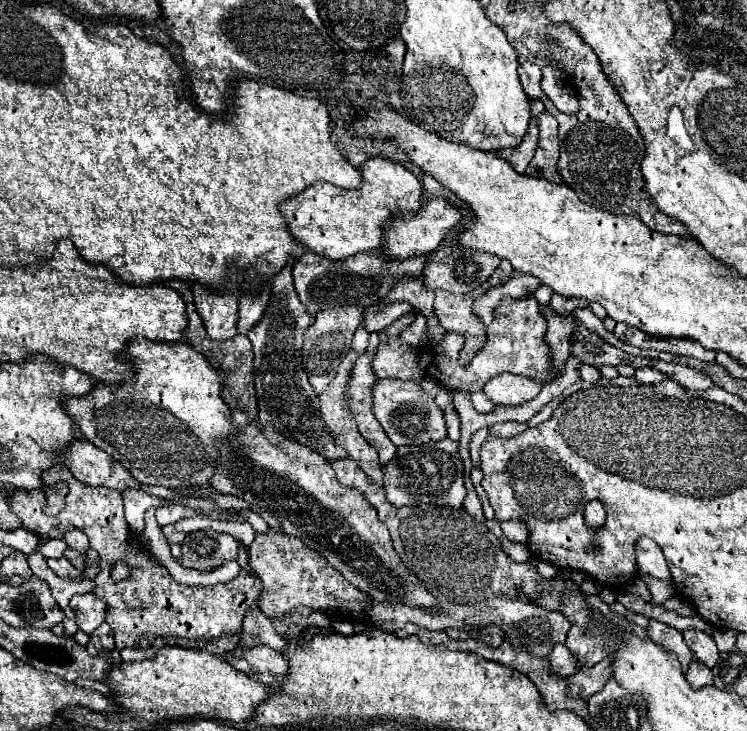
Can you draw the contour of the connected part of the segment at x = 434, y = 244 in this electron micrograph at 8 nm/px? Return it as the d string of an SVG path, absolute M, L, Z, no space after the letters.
M432 198L426 202L426 206L418 212L418 214L412 214L404 220L400 218L394 218L390 222L390 232L388 232L388 248L386 248L386 254L390 258L408 258L408 256L414 256L414 254L424 254L424 252L432 252L440 246L440 242L444 240L446 236L446 230L454 228L458 222L462 220L462 212L448 204L448 202L442 202L442 198Z

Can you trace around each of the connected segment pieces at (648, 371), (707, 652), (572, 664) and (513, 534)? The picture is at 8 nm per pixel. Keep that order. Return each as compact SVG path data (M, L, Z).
M638 368L636 370L636 374L634 374L634 378L640 382L640 384L658 384L658 382L662 382L664 378L666 378L666 374L662 374L660 370L656 370L656 368Z
M686 630L684 640L690 646L690 650L694 652L696 660L704 662L710 668L718 662L718 648L716 648L716 642L712 636L704 634L702 630Z
M556 644L550 652L550 666L558 676L572 676L580 668L580 662L576 662L576 654L572 654L564 644Z
M512 518L512 520L506 520L506 522L500 522L504 534L514 540L514 542L522 542L526 544L528 542L528 526L524 520L520 518Z

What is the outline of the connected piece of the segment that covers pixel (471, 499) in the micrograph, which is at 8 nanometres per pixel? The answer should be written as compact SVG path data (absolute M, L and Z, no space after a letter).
M474 490L468 492L468 496L466 496L466 500L464 500L464 510L466 510L472 518L476 518L476 520L480 520L480 522L486 522L484 514L482 514L482 504L480 504L480 500L478 500L478 496L476 496Z

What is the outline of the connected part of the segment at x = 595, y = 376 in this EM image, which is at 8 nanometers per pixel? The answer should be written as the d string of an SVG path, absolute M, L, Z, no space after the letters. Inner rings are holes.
M580 366L578 368L578 374L580 374L580 378L584 380L584 382L588 382L588 384L594 384L594 382L598 382L600 380L600 372L598 372L598 368L594 368L594 366Z

